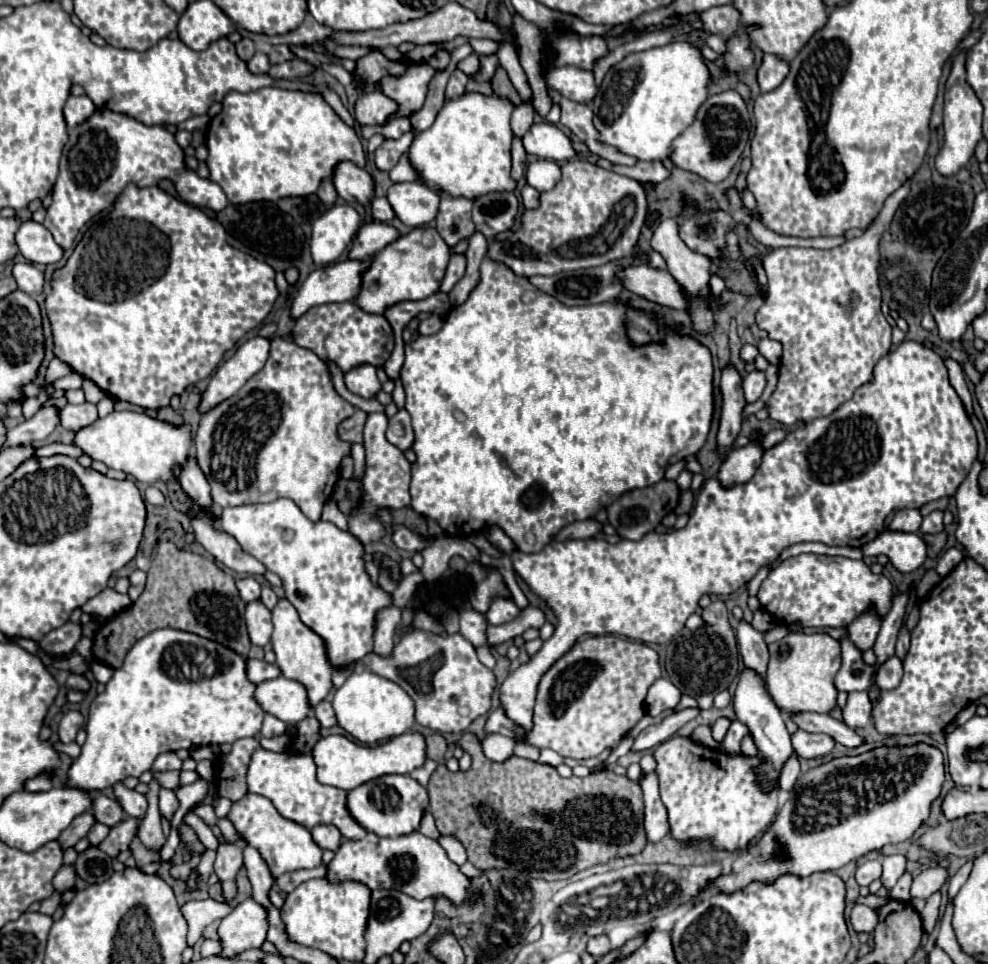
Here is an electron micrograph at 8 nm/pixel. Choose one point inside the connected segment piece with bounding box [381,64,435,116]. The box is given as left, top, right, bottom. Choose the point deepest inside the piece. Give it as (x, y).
(408, 91)

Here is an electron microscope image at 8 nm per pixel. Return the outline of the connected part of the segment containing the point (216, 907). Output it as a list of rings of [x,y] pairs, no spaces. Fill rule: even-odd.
[[[191,900],[187,902],[181,912],[185,920],[189,922],[189,932],[187,932],[187,944],[195,946],[197,940],[203,934],[203,928],[213,922],[215,918],[225,918],[233,906],[229,902],[215,902],[215,900]]]

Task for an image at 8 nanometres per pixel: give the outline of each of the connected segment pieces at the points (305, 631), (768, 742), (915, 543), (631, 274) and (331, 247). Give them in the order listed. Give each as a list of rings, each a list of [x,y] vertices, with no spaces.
[[[281,598],[277,606],[273,608],[273,626],[275,626],[273,628],[273,652],[277,656],[277,666],[281,668],[285,678],[305,684],[311,706],[317,706],[329,694],[333,686],[331,674],[335,670],[335,666],[331,664],[327,656],[325,640],[301,622],[295,606],[287,598]]]
[[[743,670],[741,676],[739,676],[739,684],[737,684],[737,690],[735,690],[735,696],[733,696],[733,706],[735,706],[735,712],[737,712],[737,718],[741,722],[745,722],[749,726],[749,732],[759,748],[759,756],[767,758],[769,764],[761,764],[759,766],[759,776],[761,776],[761,784],[765,790],[769,790],[775,782],[775,778],[779,776],[779,770],[783,766],[783,762],[791,756],[793,752],[793,746],[791,746],[791,736],[787,732],[787,726],[783,722],[783,716],[781,716],[781,710],[775,706],[775,702],[771,700],[771,696],[767,694],[765,686],[763,686],[763,680],[751,672],[751,670]]]
[[[891,530],[881,532],[875,540],[865,544],[863,554],[865,556],[885,554],[889,562],[903,574],[917,570],[927,558],[925,542],[917,534],[891,532]]]
[[[639,264],[639,266],[631,266],[631,268],[623,270],[623,274],[619,274],[619,278],[623,278],[625,288],[629,288],[631,292],[635,292],[651,302],[665,304],[675,310],[691,308],[685,288],[671,276],[669,270]]]
[[[349,204],[331,206],[313,222],[311,254],[319,266],[335,262],[361,228],[361,216]]]

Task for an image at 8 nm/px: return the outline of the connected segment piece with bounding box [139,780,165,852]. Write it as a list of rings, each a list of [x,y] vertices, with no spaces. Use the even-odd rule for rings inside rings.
[[[153,780],[149,784],[149,792],[147,792],[147,802],[149,802],[149,810],[147,810],[147,818],[139,824],[139,836],[143,840],[145,846],[149,846],[153,852],[159,852],[161,846],[165,844],[165,836],[161,832],[161,814],[157,808],[157,794],[159,794],[159,784]]]

